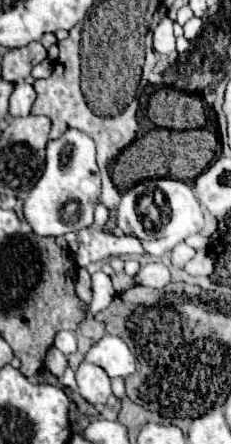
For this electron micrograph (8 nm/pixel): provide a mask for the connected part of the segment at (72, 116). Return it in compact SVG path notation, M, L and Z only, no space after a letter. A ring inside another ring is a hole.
M74 26L70 30L70 36L62 42L58 42L60 46L60 56L58 56L58 64L62 66L62 74L52 74L46 80L36 80L34 82L34 90L36 90L36 102L32 106L32 114L42 114L48 116L52 120L52 130L50 130L50 138L58 138L62 136L68 128L78 128L82 132L86 132L90 138L94 138L96 142L97 164L100 166L100 174L102 174L102 194L98 198L100 204L104 204L108 210L116 210L120 204L120 192L116 190L116 186L110 180L110 172L108 172L108 164L134 141L140 126L138 126L137 110L139 103L134 100L130 106L116 116L96 116L86 100L84 94L80 90L80 26Z

